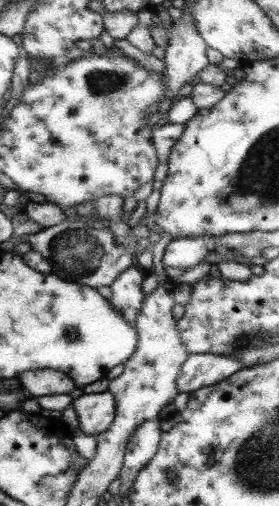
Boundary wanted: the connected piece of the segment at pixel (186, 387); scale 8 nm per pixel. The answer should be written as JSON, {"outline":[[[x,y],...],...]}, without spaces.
{"outline":[[[192,353],[180,366],[176,380],[177,392],[194,392],[198,388],[213,386],[222,380],[228,380],[234,372],[242,369],[242,365],[233,356]]]}

